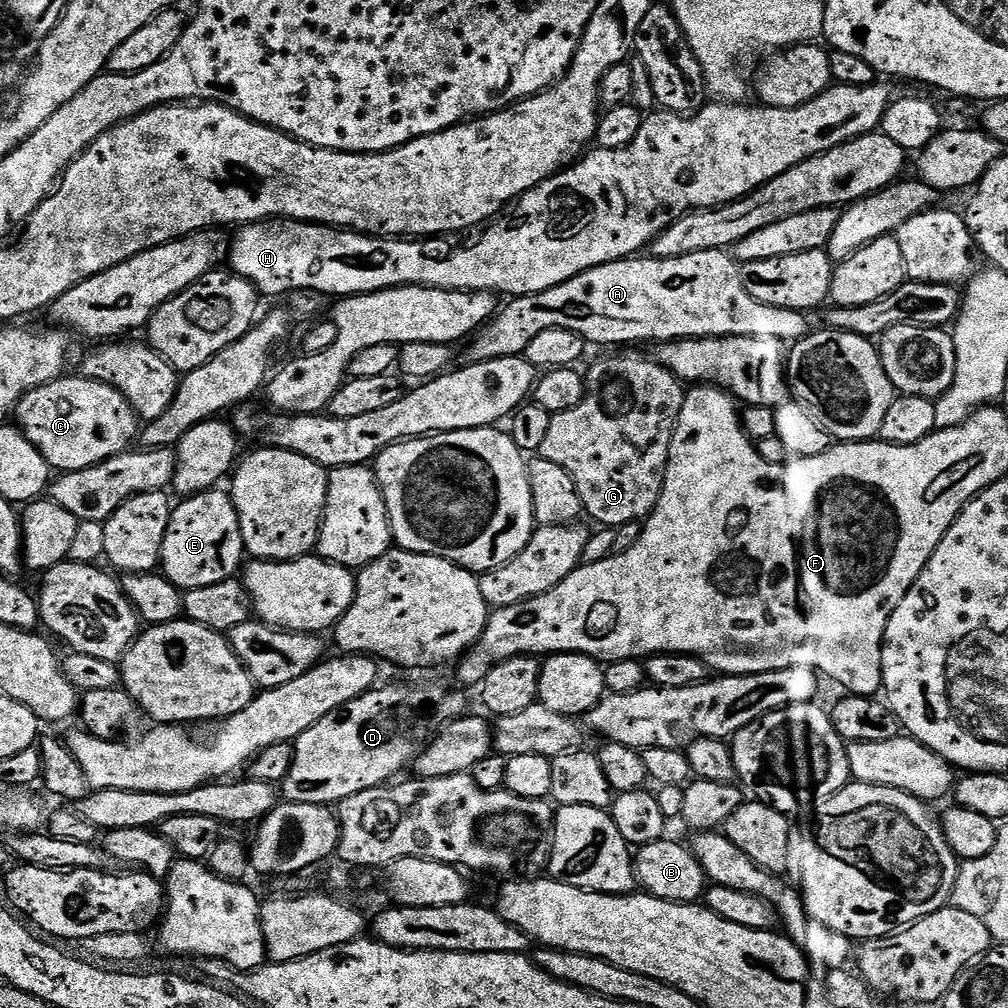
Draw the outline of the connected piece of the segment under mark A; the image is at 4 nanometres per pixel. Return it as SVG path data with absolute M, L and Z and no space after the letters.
M715 248L665 260L640 259L644 258L615 260L586 270L550 290L509 299L508 305L505 308L503 305L467 345L467 363L477 364L494 358L523 356L526 346L530 346L530 342L534 342L534 338L538 338L542 330L555 328L570 330L583 336L589 345L620 344L616 346L640 346L636 344L643 340L700 340L704 336L778 338L785 342L799 342L813 331L814 325L807 320L809 317L805 313L758 302L758 298L754 298L750 290L746 290L740 273L741 265L727 251Z

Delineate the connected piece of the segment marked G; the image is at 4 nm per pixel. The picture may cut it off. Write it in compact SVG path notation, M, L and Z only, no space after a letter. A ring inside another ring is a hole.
M620 350L617 356L604 356L589 372L586 372L586 391L584 401L578 406L574 406L565 412L555 413L554 422L550 426L550 430L546 434L546 442L542 442L539 455L550 462L558 462L558 466L562 466L562 470L566 470L566 474L570 474L570 478L576 487L576 493L580 495L580 502L585 513L588 512L600 524L609 524L612 530L622 527L624 523L634 523L643 521L651 516L656 503L660 497L660 491L664 485L664 475L666 474L666 466L668 465L668 455L670 454L670 442L674 434L674 426L678 422L678 414L682 410L682 402L684 401L685 385L670 370L662 367L654 358L648 360L644 356L639 356L636 350Z

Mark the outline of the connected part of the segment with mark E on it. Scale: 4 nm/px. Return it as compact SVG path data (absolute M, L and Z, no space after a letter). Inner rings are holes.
M209 490L198 492L191 498L181 499L172 509L172 517L166 526L166 538L162 538L162 554L159 567L162 575L181 590L198 586L214 586L214 582L233 579L241 571L246 560L244 539L240 529L240 519L227 491Z

